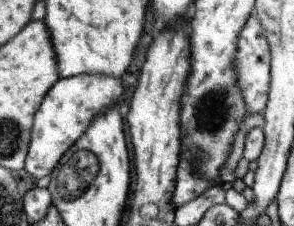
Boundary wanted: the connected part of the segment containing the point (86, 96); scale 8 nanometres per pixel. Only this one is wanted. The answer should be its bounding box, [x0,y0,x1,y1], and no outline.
[23,73,122,179]

